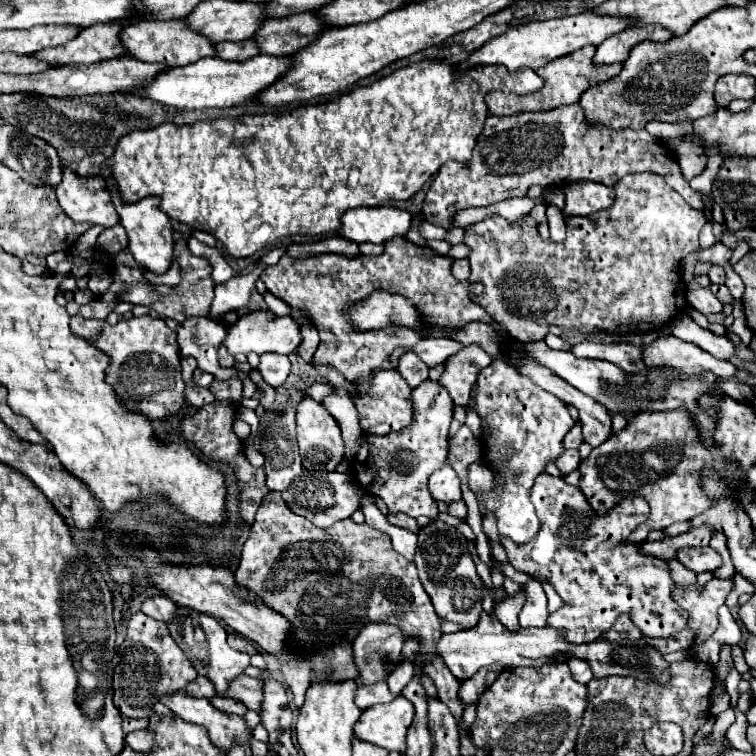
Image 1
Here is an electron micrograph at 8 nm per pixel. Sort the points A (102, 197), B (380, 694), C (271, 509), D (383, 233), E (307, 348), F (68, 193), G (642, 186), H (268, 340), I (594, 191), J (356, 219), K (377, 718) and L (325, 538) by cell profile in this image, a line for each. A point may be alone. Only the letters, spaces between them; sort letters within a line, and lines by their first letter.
A F
B
C L
D J
E
G
H
I
K

